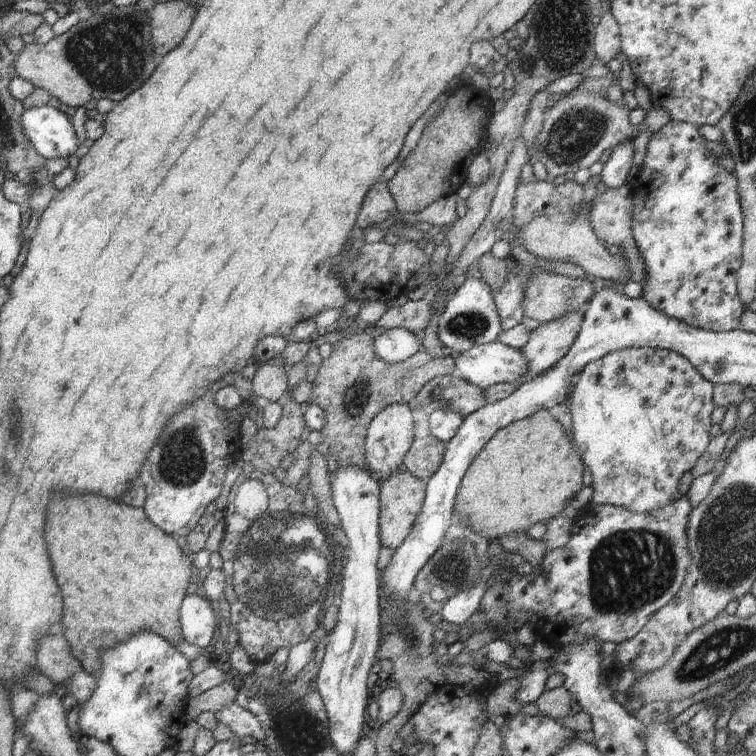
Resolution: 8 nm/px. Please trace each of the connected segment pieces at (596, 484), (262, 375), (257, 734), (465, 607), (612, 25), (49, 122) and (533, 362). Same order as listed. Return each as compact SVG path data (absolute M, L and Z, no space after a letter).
M648 347L628 348L626 350L610 352L610 354L606 354L603 358L594 360L587 366L584 366L578 382L576 382L576 385L568 395L568 400L570 413L572 414L571 440L579 452L585 468L591 472L591 487L594 494L593 504L614 505L616 507L628 508L633 512L644 513L652 512L656 508L664 508L664 506L668 506L670 502L679 498L680 495L677 494L678 482L680 482L684 474L687 474L696 466L698 458L704 454L711 439L709 433L713 425L711 414L715 409L713 389L714 385L705 380L684 356L666 349L652 349Z
M279 362L258 363L254 378L248 383L256 397L278 402L287 392L287 374Z
M236 702L221 709L216 714L218 722L225 724L230 728L232 735L238 737L250 736L257 740L260 748L264 746L265 732L260 721L246 710L244 705L238 705Z
M484 582L476 583L469 590L462 590L452 596L439 610L442 619L450 624L461 626L479 610L479 603L484 597Z
M611 12L600 16L600 22L595 28L595 52L604 64L616 59L621 51L619 27Z
M47 105L25 109L20 115L25 136L45 159L76 154L78 140L70 118Z
M568 312L530 332L528 342L520 352L528 362L528 374L532 379L554 368L566 356L578 336L584 314Z

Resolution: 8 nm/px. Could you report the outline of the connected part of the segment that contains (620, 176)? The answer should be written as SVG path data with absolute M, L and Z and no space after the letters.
M632 140L617 145L612 150L608 162L603 164L600 182L605 184L607 191L620 188L626 183L626 178L632 168L633 148Z

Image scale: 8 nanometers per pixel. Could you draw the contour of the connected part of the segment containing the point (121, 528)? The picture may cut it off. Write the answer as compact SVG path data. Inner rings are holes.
M54 496L48 508L46 542L56 582L64 594L63 617L57 633L69 642L72 656L84 671L97 676L101 652L140 631L152 631L174 646L184 639L179 610L188 594L192 558L178 546L176 537L150 522L144 509L96 496Z

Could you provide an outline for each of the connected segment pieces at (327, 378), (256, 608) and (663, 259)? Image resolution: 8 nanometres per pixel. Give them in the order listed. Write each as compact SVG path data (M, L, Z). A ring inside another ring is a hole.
M368 329L349 336L335 337L334 352L322 361L316 380L313 382L311 399L327 416L327 423L321 430L323 442L318 452L338 465L356 465L367 475L372 475L365 461L365 438L368 427L380 410L390 404L409 405L414 396L430 380L438 376L453 375L454 356L430 358L426 352L418 352L408 360L391 364L376 356L373 338Z
M256 469L244 473L237 478L231 488L224 510L225 533L219 544L220 556L223 560L223 571L226 575L224 596L230 606L231 624L238 632L238 646L258 665L265 663L278 648L292 648L312 638L312 632L318 626L318 612L322 608L322 596L328 594L330 584L330 566L332 566L332 550L326 546L326 536L318 528L316 520L304 516L310 514L310 508L304 506L303 494L295 487L287 487L272 475L265 475ZM247 480L260 481L269 496L269 508L255 519L247 519L238 514L234 499L238 487Z
M671 120L650 138L639 174L646 186L633 190L632 234L646 266L641 298L662 314L694 328L706 331L740 329L739 319L746 310L736 288L736 272L741 268L744 232L735 172L726 172L718 164L715 155L706 149L706 140L698 127Z

